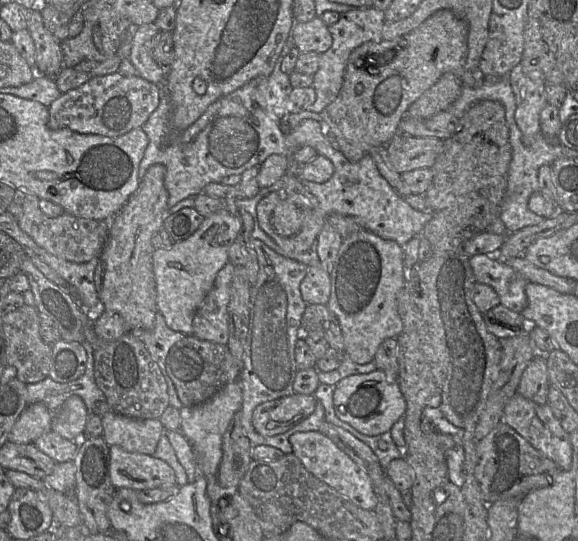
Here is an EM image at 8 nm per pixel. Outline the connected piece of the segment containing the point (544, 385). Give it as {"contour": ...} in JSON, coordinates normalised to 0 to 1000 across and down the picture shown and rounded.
{"contour":[[[927,656],[907,684],[894,726],[929,747],[946,745],[952,704],[941,656]]]}

